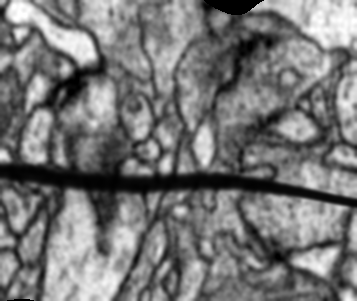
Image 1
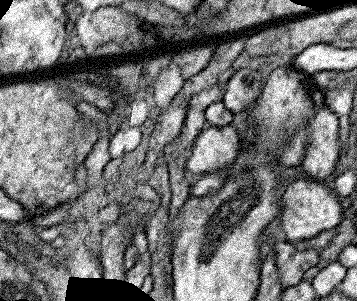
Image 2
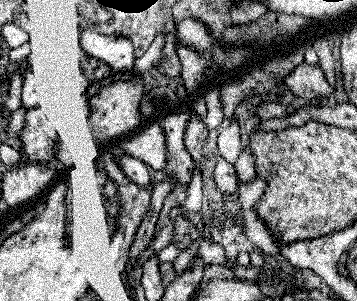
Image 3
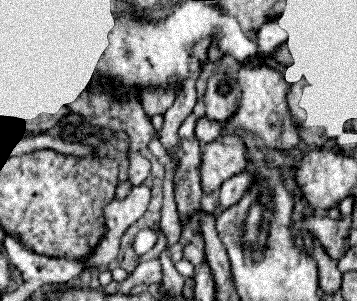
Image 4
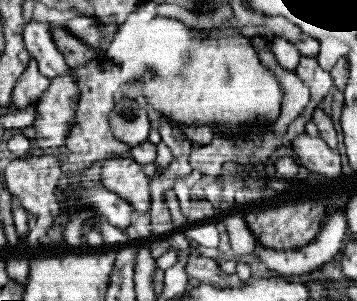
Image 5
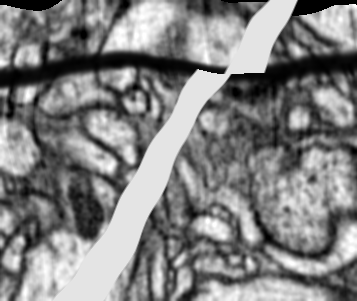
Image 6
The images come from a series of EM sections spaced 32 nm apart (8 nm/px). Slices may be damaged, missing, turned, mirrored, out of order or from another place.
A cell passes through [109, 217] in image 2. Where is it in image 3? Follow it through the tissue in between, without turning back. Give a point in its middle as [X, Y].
[210, 253]

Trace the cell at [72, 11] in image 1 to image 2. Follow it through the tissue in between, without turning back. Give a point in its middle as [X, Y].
[356, 31]

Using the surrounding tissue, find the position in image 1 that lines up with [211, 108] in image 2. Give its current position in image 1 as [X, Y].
[157, 148]

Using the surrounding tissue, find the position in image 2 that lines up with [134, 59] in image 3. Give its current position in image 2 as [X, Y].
[296, 55]

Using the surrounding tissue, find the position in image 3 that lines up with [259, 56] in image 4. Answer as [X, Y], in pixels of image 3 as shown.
[126, 71]

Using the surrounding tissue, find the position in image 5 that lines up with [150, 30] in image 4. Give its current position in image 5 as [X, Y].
[203, 55]

